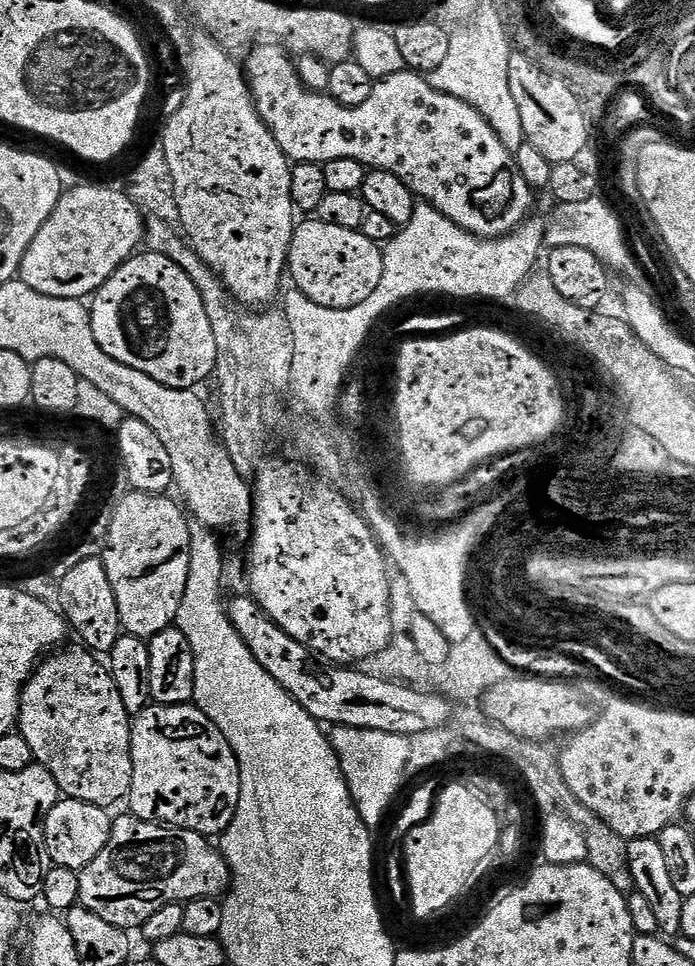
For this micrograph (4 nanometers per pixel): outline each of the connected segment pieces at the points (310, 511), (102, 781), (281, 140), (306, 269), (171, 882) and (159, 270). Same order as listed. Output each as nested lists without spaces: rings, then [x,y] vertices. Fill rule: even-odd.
[[[289,462],[282,464],[265,463],[254,476],[254,499],[252,501],[252,569],[248,572],[248,580],[252,583],[250,595],[260,605],[265,614],[271,618],[286,634],[298,642],[302,642],[317,656],[331,662],[336,666],[356,666],[371,655],[376,655],[392,643],[394,639],[394,607],[392,605],[391,586],[393,581],[388,578],[390,560],[380,547],[368,521],[361,516],[357,505],[352,503],[343,491],[337,490],[326,483],[308,480],[307,471],[301,470],[297,465]]]
[[[75,647],[53,651],[36,665],[36,671],[20,695],[18,731],[26,742],[30,742],[30,750],[36,755],[35,763],[50,770],[54,782],[58,782],[67,799],[111,809],[112,804],[119,800],[121,803],[127,797],[132,785],[132,720],[122,702],[122,694],[118,694],[111,671],[105,665],[103,668],[91,651]]]
[[[264,42],[252,50],[246,63],[248,89],[256,100],[258,114],[289,161],[325,165],[334,159],[353,159],[368,170],[390,171],[404,180],[413,195],[423,203],[437,208],[467,232],[485,236],[488,240],[508,236],[533,215],[534,190],[526,178],[522,178],[514,153],[504,145],[502,138],[498,138],[490,122],[486,122],[474,106],[462,102],[462,98],[454,98],[435,88],[431,79],[421,73],[405,70],[387,76],[385,80],[377,80],[372,85],[369,100],[351,108],[340,104],[332,95],[307,88],[300,77],[297,61],[283,47]]]
[[[308,218],[305,224],[297,223],[292,230],[292,241],[288,251],[287,275],[292,275],[295,287],[308,300],[318,302],[327,308],[349,308],[358,306],[374,294],[384,273],[384,253],[381,245],[364,236],[363,231],[342,230],[342,226],[330,226],[319,218]]]
[[[131,814],[120,817],[117,815],[113,819],[112,833],[102,854],[98,854],[94,862],[79,869],[78,873],[80,875],[79,907],[98,914],[98,918],[110,922],[110,926],[118,926],[125,930],[143,929],[145,922],[154,918],[154,914],[158,914],[158,910],[166,906],[185,905],[189,900],[207,896],[220,898],[230,888],[228,863],[224,861],[217,845],[209,837],[201,836],[199,832],[181,828],[165,828],[162,824],[151,824]]]
[[[144,250],[131,256],[91,297],[90,315],[94,338],[110,358],[150,374],[162,386],[192,390],[216,371],[218,346],[202,296],[188,275],[160,253]]]

